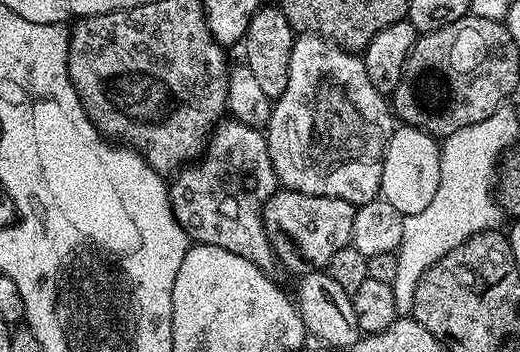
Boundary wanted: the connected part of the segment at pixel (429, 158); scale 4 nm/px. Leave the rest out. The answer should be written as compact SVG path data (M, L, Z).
M401 124L393 128L392 137L388 140L388 146L384 152L384 167L382 169L382 183L380 192L383 200L390 203L399 213L421 213L430 207L434 195L438 191L440 182L440 146L441 142L437 138L431 137L429 133L424 133L420 129L415 129L413 125Z

